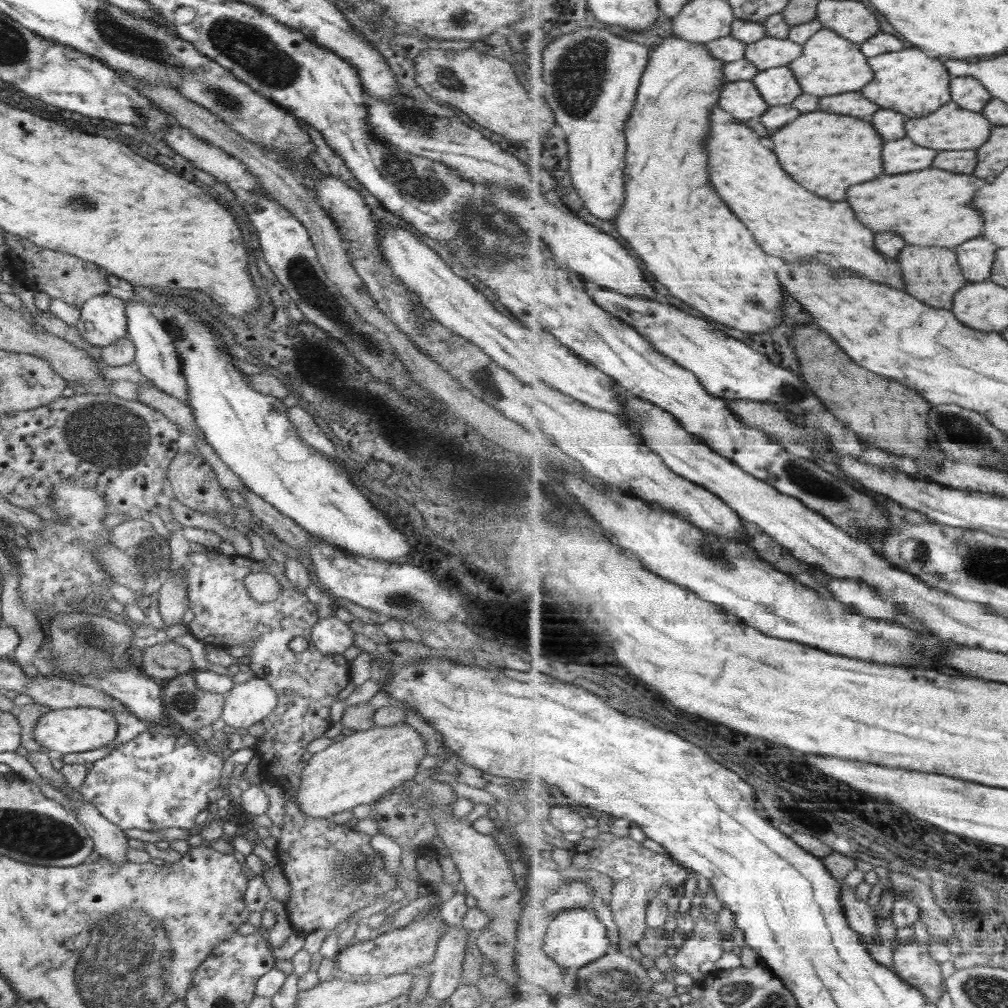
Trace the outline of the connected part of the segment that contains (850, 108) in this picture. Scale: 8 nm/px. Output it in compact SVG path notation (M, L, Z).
M846 92L844 96L823 97L820 106L822 106L822 110L828 110L828 112L850 114L850 116L858 116L858 118L866 118L866 116L872 116L878 110L882 110L880 104L872 102L862 92Z

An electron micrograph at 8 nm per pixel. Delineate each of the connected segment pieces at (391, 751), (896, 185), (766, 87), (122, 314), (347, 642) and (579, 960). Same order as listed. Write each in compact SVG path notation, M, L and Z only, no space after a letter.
M402 719L402 721L396 725L384 726L384 727L372 727L368 730L362 730L361 732L355 732L351 736L346 736L342 742L333 742L331 746L328 746L325 750L314 754L303 769L301 775L301 784L299 792L297 793L297 805L300 811L306 816L312 816L313 818L330 818L343 811L352 811L358 805L364 805L368 803L374 803L380 799L384 794L391 792L393 789L398 788L406 781L412 781L414 777L420 772L419 763L423 760L424 756L427 756L427 740L422 737L412 725L409 725Z
M928 168L924 172L910 172L904 176L884 176L880 180L872 180L868 184L860 184L850 192L850 204L860 212L860 220L878 232L894 230L906 236L910 244L922 246L944 246L956 250L956 246L968 242L970 238L978 238L984 234L986 218L978 208L970 208L968 204L978 198L980 188L984 184L992 184L994 180L978 178L970 174L956 174L942 168Z
M790 65L761 71L754 83L773 107L793 104L805 93Z
M111 295L94 296L80 308L80 319L74 327L88 344L104 348L127 337L126 306Z
M336 616L318 618L318 622L312 626L310 636L311 643L324 654L344 654L350 646L354 646L354 632L342 619Z
M578 908L558 912L558 916L554 916L543 949L558 964L577 969L604 958L611 950L610 944L608 926L598 918L598 914L591 908Z

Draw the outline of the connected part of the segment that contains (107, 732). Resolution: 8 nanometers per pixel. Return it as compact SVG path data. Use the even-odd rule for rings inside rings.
M90 706L62 708L42 714L34 728L34 736L41 746L57 755L89 752L109 746L118 736L118 722L113 713Z

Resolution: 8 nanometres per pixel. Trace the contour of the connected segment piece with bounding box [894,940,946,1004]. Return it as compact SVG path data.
M915 940L910 944L900 944L894 950L894 969L933 1003L939 1004L946 976L943 963L932 956L928 946L922 946Z

